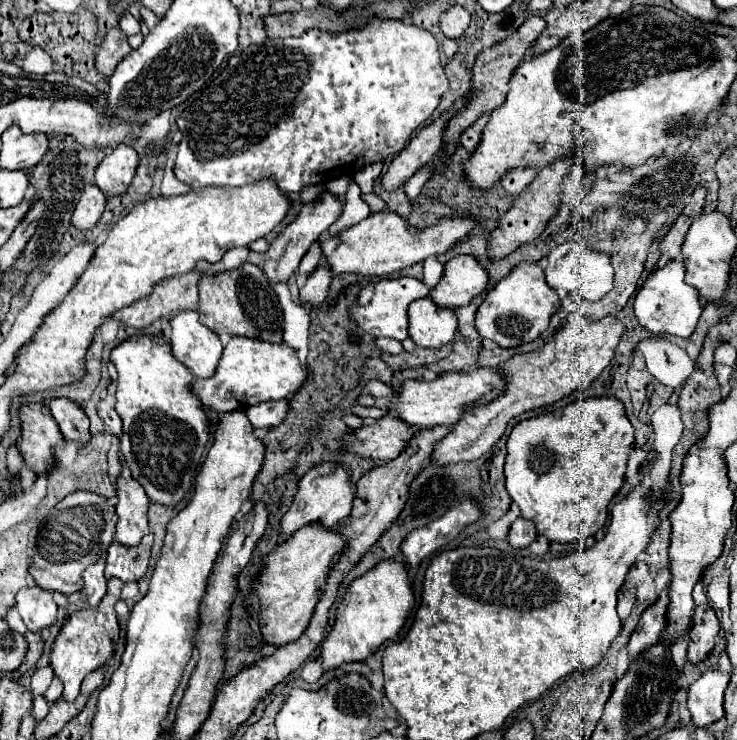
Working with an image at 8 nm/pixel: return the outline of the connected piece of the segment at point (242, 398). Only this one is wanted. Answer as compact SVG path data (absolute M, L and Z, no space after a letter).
M233 336L233 340L223 350L215 374L211 378L199 378L191 382L191 394L201 400L203 408L217 414L227 414L237 410L239 404L241 408L247 408L269 400L281 400L291 390L301 386L305 378L307 370L301 368L295 350L287 344L269 344L247 336Z

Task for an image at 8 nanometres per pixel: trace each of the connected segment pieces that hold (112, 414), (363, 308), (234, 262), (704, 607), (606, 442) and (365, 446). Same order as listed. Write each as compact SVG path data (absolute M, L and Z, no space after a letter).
M109 394L109 396L105 396L99 404L97 404L97 412L99 412L99 418L105 422L105 426L109 426L111 428L111 432L113 434L121 434L121 418L119 418L119 414L115 412L115 398Z
M397 278L397 280L381 280L377 284L369 284L367 288L361 290L357 302L351 306L349 314L351 318L371 336L389 336L395 340L405 340L409 336L407 332L407 308L411 302L419 298L427 298L431 294L431 286L417 278Z
M233 248L229 250L221 262L217 264L209 264L209 262L199 262L195 270L211 270L211 272L223 272L223 270L231 270L235 266L239 266L241 262L247 262L247 256L249 256L249 248Z
M699 604L693 614L691 642L687 648L687 658L693 664L699 664L707 658L707 654L715 646L715 638L719 634L719 620L709 604Z
M590 397L571 402L561 410L561 416L547 412L515 424L507 438L505 458L505 488L513 502L521 508L521 516L511 524L509 544L513 548L527 548L535 542L537 532L551 542L571 544L595 536L607 522L607 512L613 496L623 486L627 456L633 444L633 426L625 416L623 402L614 397Z
M387 414L345 436L345 442L355 454L385 464L399 456L399 450L405 448L407 440L411 440L411 434L413 428L409 424L403 424L397 416Z

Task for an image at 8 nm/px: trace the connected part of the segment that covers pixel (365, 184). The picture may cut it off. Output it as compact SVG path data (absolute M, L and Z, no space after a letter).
M369 164L369 166L363 166L355 173L355 180L359 184L359 188L363 194L371 192L373 190L373 184L375 184L375 178L381 174L381 166L383 164Z

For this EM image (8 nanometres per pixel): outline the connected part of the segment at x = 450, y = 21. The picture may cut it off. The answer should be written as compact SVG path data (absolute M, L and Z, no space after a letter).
M455 4L453 8L449 8L449 10L443 14L443 18L441 18L441 32L443 32L447 38L457 40L457 38L461 38L461 34L465 34L465 30L469 28L469 24L471 24L469 12L467 12L463 6Z

